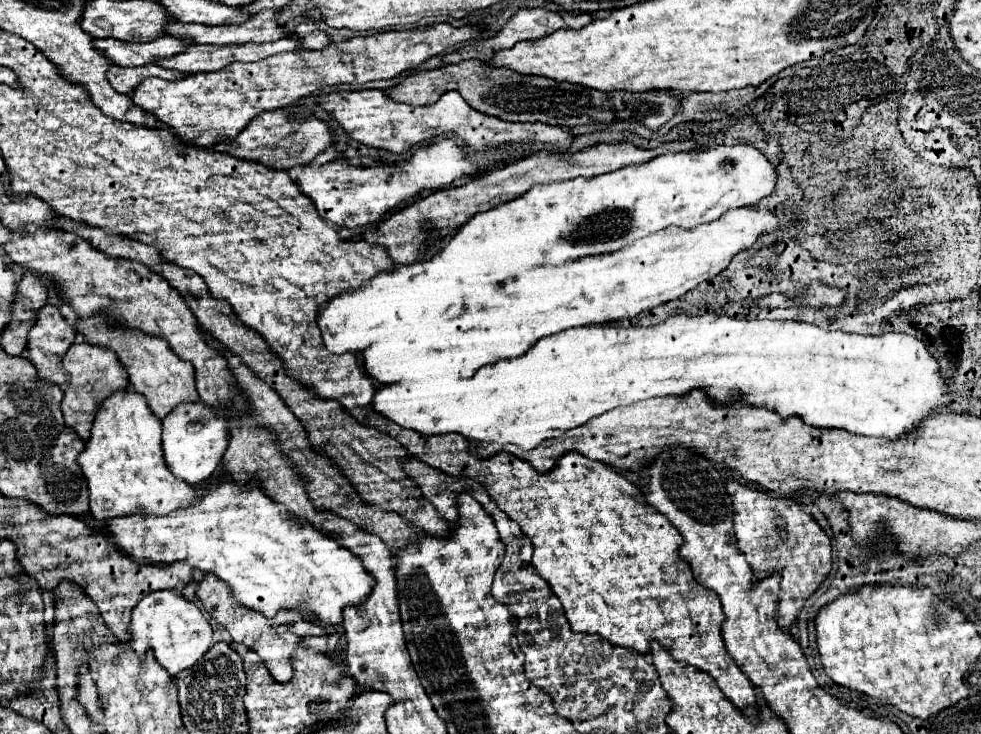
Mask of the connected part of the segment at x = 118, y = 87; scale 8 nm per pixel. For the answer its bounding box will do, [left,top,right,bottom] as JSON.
[107,65,185,95]

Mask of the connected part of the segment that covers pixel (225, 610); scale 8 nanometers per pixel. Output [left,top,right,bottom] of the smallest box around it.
[197,575,341,683]

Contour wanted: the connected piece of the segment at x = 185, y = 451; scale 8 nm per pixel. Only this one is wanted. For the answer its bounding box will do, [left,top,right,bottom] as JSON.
[163,401,229,485]

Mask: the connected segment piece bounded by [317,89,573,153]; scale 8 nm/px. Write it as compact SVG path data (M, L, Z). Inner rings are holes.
M363 89L363 91L331 91L329 95L323 95L317 99L317 105L321 105L341 127L343 131L369 147L383 147L393 153L405 153L417 143L429 141L435 135L459 135L465 145L477 153L483 153L491 147L511 145L511 143L543 143L553 145L555 151L567 151L567 147L573 141L573 135L561 127L543 125L543 123L509 123L501 119L491 119L475 109L471 109L465 99L457 91L445 93L437 103L425 105L425 107L413 107L403 105L393 99L387 99L387 95L379 89Z

